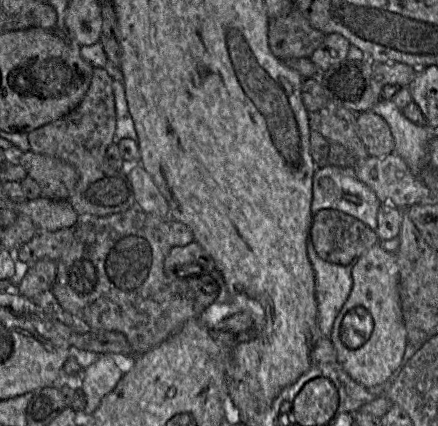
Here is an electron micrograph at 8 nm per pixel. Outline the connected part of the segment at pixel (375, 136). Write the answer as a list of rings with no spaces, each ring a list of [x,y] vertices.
[[[372,111],[356,114],[356,133],[369,156],[383,157],[394,152],[394,139],[385,120]]]

